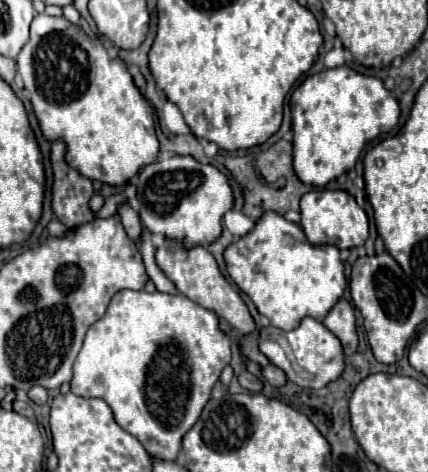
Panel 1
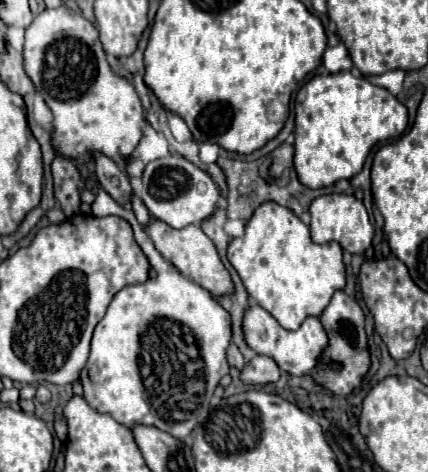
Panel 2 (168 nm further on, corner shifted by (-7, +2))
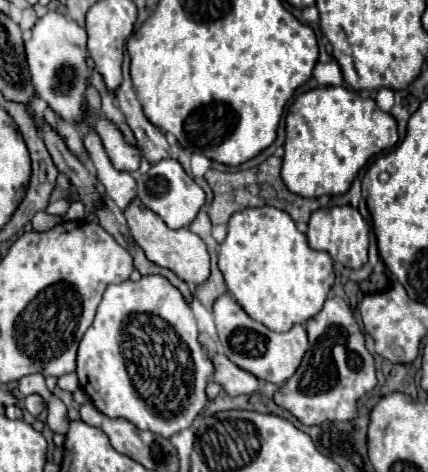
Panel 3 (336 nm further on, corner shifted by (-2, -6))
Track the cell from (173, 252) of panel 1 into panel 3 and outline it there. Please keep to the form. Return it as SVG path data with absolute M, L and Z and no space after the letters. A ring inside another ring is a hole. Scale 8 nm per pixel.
M139 198L131 200L131 204L123 210L123 214L127 218L127 226L129 226L135 242L143 248L145 256L153 264L173 270L187 284L191 284L191 282L201 284L201 282L205 282L209 278L209 252L207 252L207 246L189 228L179 228L179 230L167 228L167 224L163 224L161 216L151 212L147 206L143 206Z

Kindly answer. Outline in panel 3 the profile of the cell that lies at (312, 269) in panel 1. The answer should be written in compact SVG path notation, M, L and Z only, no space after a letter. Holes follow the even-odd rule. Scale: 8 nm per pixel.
M273 206L245 208L235 212L227 222L227 238L221 242L219 250L219 270L225 276L225 284L237 304L257 322L265 324L273 332L287 332L293 324L305 324L315 316L335 282L333 260L327 252L317 252L309 248L307 236L301 234L285 210Z

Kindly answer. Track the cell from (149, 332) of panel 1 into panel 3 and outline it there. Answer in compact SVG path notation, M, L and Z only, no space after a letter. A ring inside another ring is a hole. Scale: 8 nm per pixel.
M155 274L155 276L141 276L141 280L137 280L137 282L125 280L125 282L121 282L121 284L109 284L109 286L107 286L107 290L103 292L103 300L101 300L101 304L99 304L99 308L97 308L97 316L95 316L93 324L87 328L87 332L83 334L83 338L81 338L81 342L79 342L79 350L77 350L77 376L79 376L81 388L89 394L89 398L93 400L93 404L95 404L103 414L107 414L109 418L127 418L127 420L133 422L139 430L151 430L151 432L155 432L155 434L161 434L161 436L169 438L169 436L173 436L173 434L177 434L177 432L189 428L191 422L199 416L199 412L201 412L203 406L207 404L205 386L207 386L211 374L213 374L213 364L211 364L211 360L205 356L201 344L197 342L197 322L195 322L195 316L193 316L189 304L183 300L181 292L179 292L177 288L173 288L167 278Z

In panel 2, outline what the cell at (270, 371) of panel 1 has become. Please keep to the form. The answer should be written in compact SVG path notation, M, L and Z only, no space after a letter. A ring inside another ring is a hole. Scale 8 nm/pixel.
M256 356L254 360L250 360L240 378L246 382L246 384L270 384L270 382L278 382L280 378L280 368L278 364L268 358L268 356Z

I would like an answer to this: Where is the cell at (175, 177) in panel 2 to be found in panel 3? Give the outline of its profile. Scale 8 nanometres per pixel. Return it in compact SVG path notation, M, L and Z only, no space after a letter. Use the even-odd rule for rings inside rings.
M165 158L153 164L147 174L135 174L135 180L137 180L139 200L155 214L159 214L169 228L175 228L175 230L189 226L205 202L205 192L193 182L193 178L185 174L181 164L173 158Z

